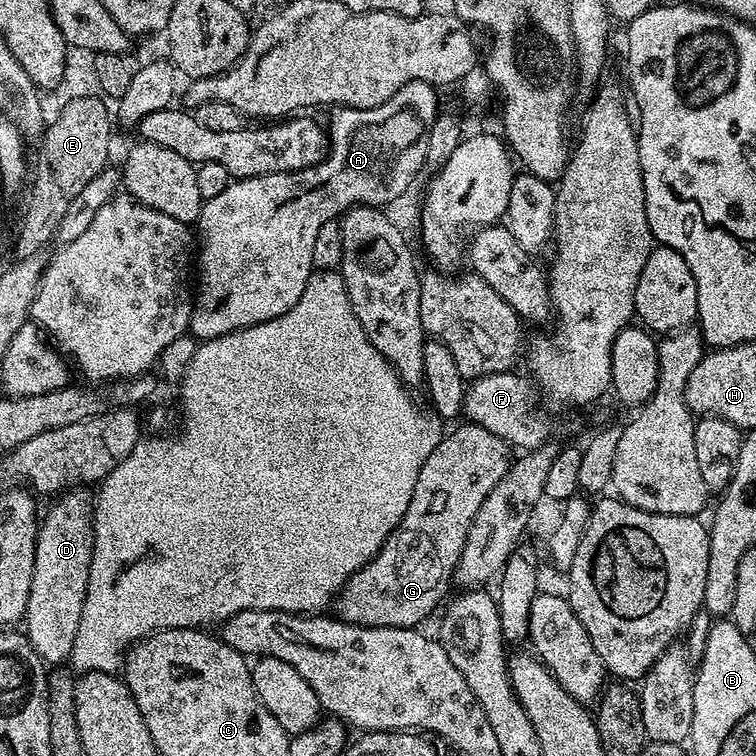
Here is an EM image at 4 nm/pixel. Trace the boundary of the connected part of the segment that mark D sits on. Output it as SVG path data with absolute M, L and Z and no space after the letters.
M81 490L61 492L51 502L52 509L43 513L42 523L36 530L34 550L34 578L30 578L30 602L26 602L23 631L45 665L63 665L74 650L74 638L82 622L82 602L86 602L86 586L92 561L92 509L93 501Z

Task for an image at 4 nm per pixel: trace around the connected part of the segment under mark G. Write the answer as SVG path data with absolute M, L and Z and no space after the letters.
M457 423L457 428L449 436L448 433L441 435L438 446L430 450L430 458L426 458L426 462L422 462L422 470L418 470L418 482L414 482L410 506L406 506L402 522L386 538L386 542L380 547L380 553L369 564L359 568L335 597L335 615L345 623L367 628L415 628L423 625L423 620L436 607L441 607L440 599L448 588L448 580L450 584L455 577L458 558L466 546L470 522L474 522L478 506L486 502L486 494L490 494L490 490L498 486L514 459L513 453L508 453L508 441L501 436L486 430L481 424L463 423Z

